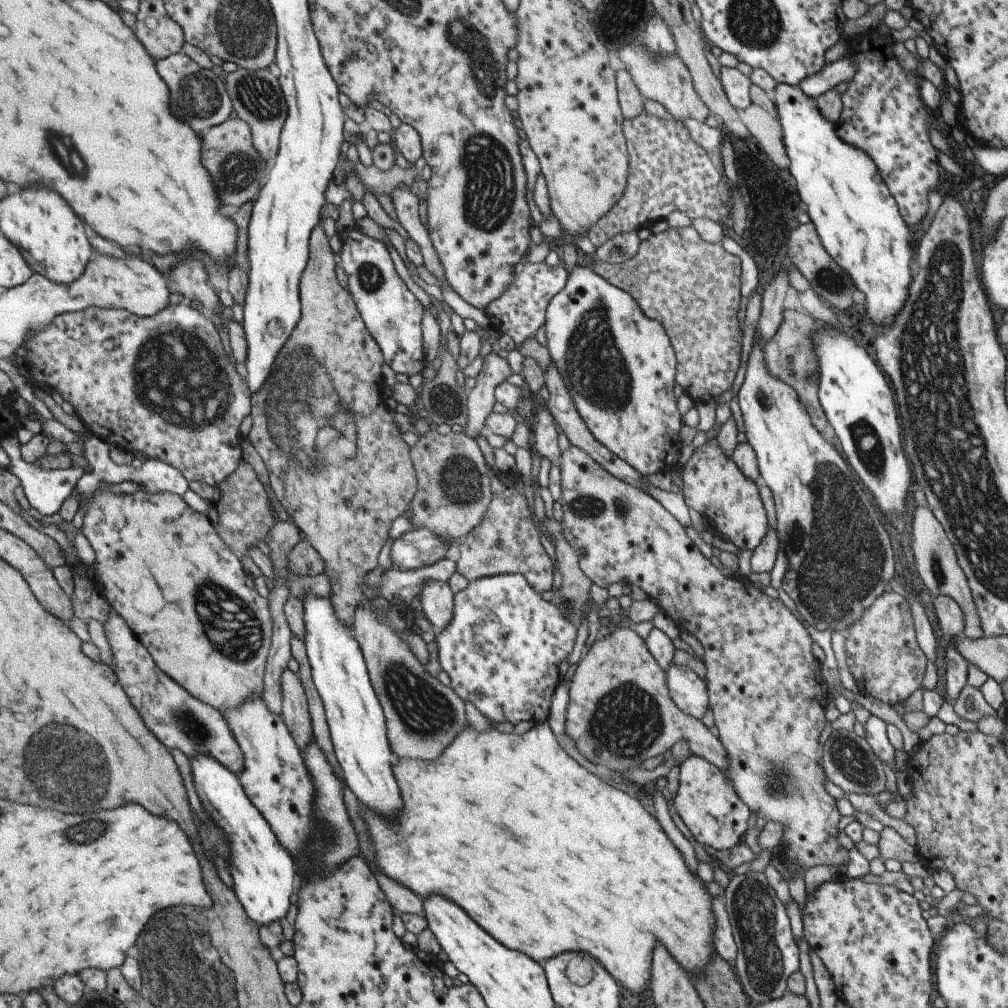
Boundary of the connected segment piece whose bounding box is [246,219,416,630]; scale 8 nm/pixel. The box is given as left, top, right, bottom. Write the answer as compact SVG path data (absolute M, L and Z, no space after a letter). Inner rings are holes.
M320 219L317 226L311 230L308 239L308 258L303 273L298 281L298 300L300 307L299 320L295 324L295 330L291 332L291 336L287 338L287 342L281 346L277 358L270 374L267 374L267 380L263 386L259 386L259 390L255 390L255 394L250 397L250 416L251 429L247 434L246 440L255 448L262 458L267 471L274 474L269 476L269 482L275 482L275 490L271 489L275 500L279 502L279 506L285 510L287 516L291 518L298 531L303 534L305 542L311 545L313 550L322 560L323 574L329 580L330 595L328 601L331 603L332 609L338 621L346 627L351 627L354 612L369 602L364 593L364 576L370 570L377 566L377 554L381 550L381 546L387 539L391 522L399 515L403 515L405 510L410 508L411 499L416 491L416 472L412 465L409 448L401 439L401 433L393 423L393 409L389 401L381 397L383 387L381 380L381 366L383 366L383 357L377 344L367 332L348 292L341 288L337 283L335 276L335 260L333 253L328 244L328 238L323 231L323 222Z

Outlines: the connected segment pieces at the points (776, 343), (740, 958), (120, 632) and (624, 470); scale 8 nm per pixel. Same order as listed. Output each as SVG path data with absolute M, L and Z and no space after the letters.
M797 309L785 310L782 312L779 328L762 348L763 362L765 362L767 374L785 382L787 386L791 386L795 390L799 402L803 404L803 408L809 416L811 426L819 433L825 432L827 422L817 400L817 358L815 358L813 348L811 348L811 334L815 334L815 330L821 328L821 326L823 326L823 323L813 320L803 311L800 312Z
M747 871L739 876L730 874L729 884L721 896L736 946L734 974L742 991L752 1005L781 998L786 992L787 978L798 970L799 954L783 904L775 896L763 872Z
M113 610L108 621L102 625L106 640L111 647L114 670L123 692L143 718L145 726L165 748L177 748L185 756L195 753L211 755L226 766L233 774L239 775L243 768L242 750L233 738L223 714L212 706L193 698L182 686L171 680L153 662L151 655L136 639L127 623Z
M549 362L549 366L547 366L547 372L544 374L544 386L547 388L547 392L549 392L549 399L543 404L545 408L550 413L552 420L557 423L557 426L561 429L563 434L567 437L567 440L572 446L579 448L579 450L583 450L585 454L587 454L596 464L599 464L608 474L611 474L617 480L621 480L621 482L625 482L625 484L629 484L629 486L633 486L633 488L637 488L637 490L642 490L643 492L647 492L649 486L645 480L645 476L639 474L637 470L633 470L629 464L623 462L619 458L615 457L615 454L612 454L604 448L602 445L599 445L599 442L591 436L589 430L585 427L583 420L579 418L579 414L575 409L567 390L565 390L565 386L563 386L563 382L561 380L561 376L559 376L559 372L555 370L555 366Z

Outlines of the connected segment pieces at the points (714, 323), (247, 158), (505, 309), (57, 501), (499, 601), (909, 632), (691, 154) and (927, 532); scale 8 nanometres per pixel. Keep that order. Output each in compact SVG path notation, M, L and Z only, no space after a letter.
M689 226L686 228L668 227L667 230L663 230L663 232L651 233L646 240L639 242L638 250L635 252L635 256L633 256L633 258L629 258L626 262L620 263L619 265L602 262L597 258L595 260L589 259L588 263L590 264L589 268L591 268L597 276L601 276L603 280L607 280L611 286L615 286L615 288L619 288L619 290L627 292L627 294L629 294L629 296L637 302L637 306L639 306L639 310L641 310L641 314L643 314L643 316L647 319L659 322L659 326L663 328L663 332L665 332L665 336L667 336L669 340L669 344L673 350L676 360L674 383L678 384L683 389L683 393L689 397L691 401L704 403L711 402L711 400L714 400L717 396L720 396L723 392L731 388L736 371L739 367L742 339L742 332L739 328L739 322L737 320L737 312L739 310L740 301L740 261L737 256L727 254L727 252L725 252L725 250L723 250L723 248L721 248L717 243L710 244L703 242L692 226Z
M230 118L222 124L211 126L201 140L203 140L203 166L209 170L207 174L215 186L217 196L221 198L219 212L231 217L231 214L235 214L245 202L250 202L258 193L257 190L262 188L266 162L263 162L255 152L251 144L250 130L239 118Z
M519 260L513 266L513 278L511 284L505 288L505 292L495 298L488 306L482 309L483 314L488 319L490 326L499 336L505 334L514 342L517 350L521 344L529 338L533 338L539 327L544 325L545 306L551 298L563 290L568 272L559 263L553 267L544 263L527 263Z
M5 435L1 439L1 443L2 448L10 457L9 471L21 482L20 486L23 488L35 515L53 516L53 514L57 514L62 502L74 490L75 483L84 473L83 470L90 470L87 462L79 466L74 466L71 469L43 469L36 462L29 463L23 458L23 454L21 454L21 442L19 442L17 436Z
M507 573L469 581L465 589L452 595L451 620L442 631L436 632L435 642L441 670L447 674L450 679L450 687L463 702L471 702L493 724L496 722L509 722L509 724L516 725L518 722L525 721L534 722L537 725L547 721L551 696L555 686L558 684L557 680L559 680L559 664L568 659L571 648L573 648L573 642L575 642L576 632L577 628L571 622L567 622L567 619L559 612L559 608L555 604L551 604L551 602L544 602L540 598L540 594L529 587L529 584L525 582L525 578L521 574Z
M883 592L843 634L847 655L845 664L859 692L892 706L921 688L926 657L917 646L909 603L902 593Z
M642 111L633 120L624 120L622 131L627 152L625 188L609 212L585 232L595 249L615 234L650 228L675 210L683 212L691 221L695 218L718 221L722 174L715 170L705 150L691 140L681 122L669 116L656 118Z
M918 506L912 512L911 520L911 550L913 552L913 560L915 560L915 568L919 578L931 594L931 599L941 595L951 598L963 612L963 621L965 622L960 636L965 638L981 638L985 636L982 633L982 626L977 618L977 610L973 606L971 594L967 587L967 580L956 562L956 556L952 543L949 542L945 535L944 529L935 519L932 512L928 508Z

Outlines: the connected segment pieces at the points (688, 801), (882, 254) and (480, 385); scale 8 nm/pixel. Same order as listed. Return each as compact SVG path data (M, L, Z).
M690 755L679 765L679 780L673 798L674 809L698 844L713 850L729 850L743 842L749 810L737 798L731 782L721 770L703 758Z
M777 83L773 91L775 106L773 115L781 126L781 140L785 156L789 160L787 170L797 184L797 194L801 202L807 206L806 213L809 215L809 221L815 226L821 247L833 258L835 264L839 264L841 269L845 270L855 289L865 297L863 298L865 314L869 316L869 320L883 327L891 324L907 298L907 286L911 282L909 230L901 220L891 194L883 186L883 180L879 178L873 166L873 160L865 152L837 138L834 125L819 114L815 99L807 98L798 85Z
M489 352L483 358L481 370L474 378L473 388L466 393L465 424L462 425L462 433L467 438L475 440L477 436L485 432L485 418L491 413L491 406L495 401L494 388L497 384L504 383L510 374L509 364L497 354Z

